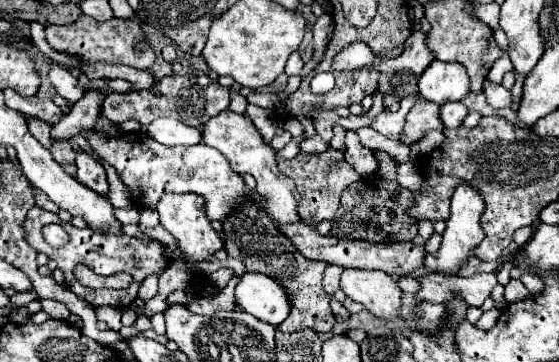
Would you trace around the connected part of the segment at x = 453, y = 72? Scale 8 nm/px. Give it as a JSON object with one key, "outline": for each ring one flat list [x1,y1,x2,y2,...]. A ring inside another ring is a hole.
{"outline":[[435,60,419,78,419,94,435,104,463,100,469,94,469,76,461,64]]}

